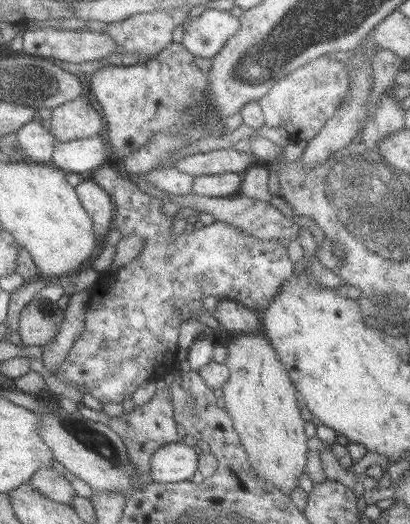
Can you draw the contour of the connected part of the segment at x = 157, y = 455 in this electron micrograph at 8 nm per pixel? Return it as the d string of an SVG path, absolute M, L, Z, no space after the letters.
M182 441L166 443L158 447L150 457L148 477L155 483L184 482L189 484L193 473L198 470L194 447Z

